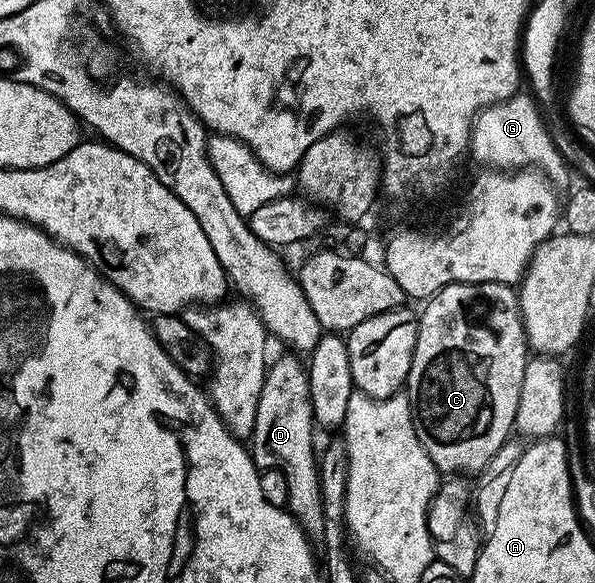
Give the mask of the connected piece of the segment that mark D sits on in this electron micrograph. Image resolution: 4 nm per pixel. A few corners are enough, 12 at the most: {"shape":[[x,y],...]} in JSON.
{"shape":[[267,366],[249,452],[319,543],[325,509],[307,367]]}

